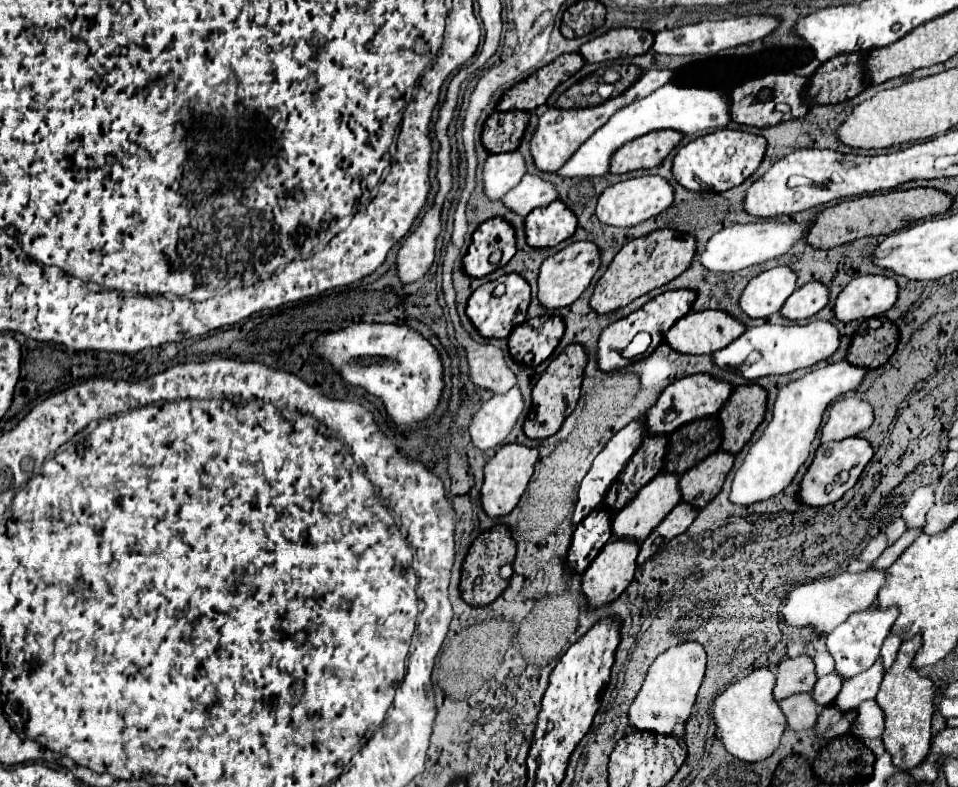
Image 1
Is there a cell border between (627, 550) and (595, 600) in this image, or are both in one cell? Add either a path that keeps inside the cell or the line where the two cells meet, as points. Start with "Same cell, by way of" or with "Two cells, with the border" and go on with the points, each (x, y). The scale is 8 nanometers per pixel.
Same cell, by way of (606, 574)

